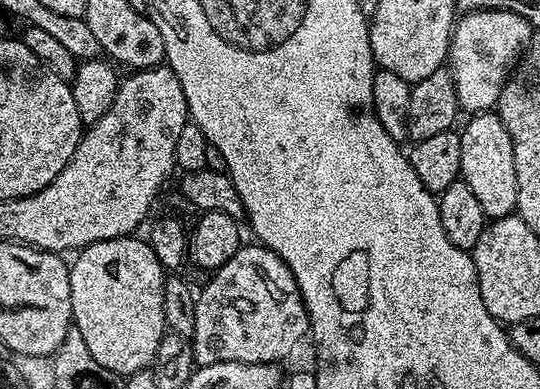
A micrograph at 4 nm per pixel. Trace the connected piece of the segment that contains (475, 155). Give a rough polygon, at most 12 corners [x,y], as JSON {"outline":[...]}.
{"outline":[[497,112],[460,129],[460,180],[487,218],[518,208],[512,135]]}

